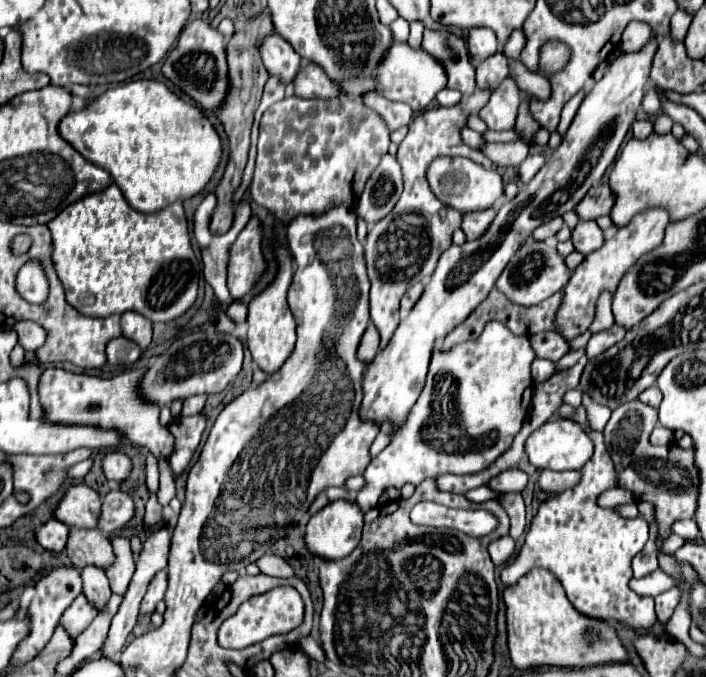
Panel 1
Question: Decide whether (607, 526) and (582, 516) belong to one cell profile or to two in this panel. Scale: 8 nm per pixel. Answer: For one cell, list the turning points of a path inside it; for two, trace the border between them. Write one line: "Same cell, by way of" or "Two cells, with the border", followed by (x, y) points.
Same cell, by way of (599, 520)

